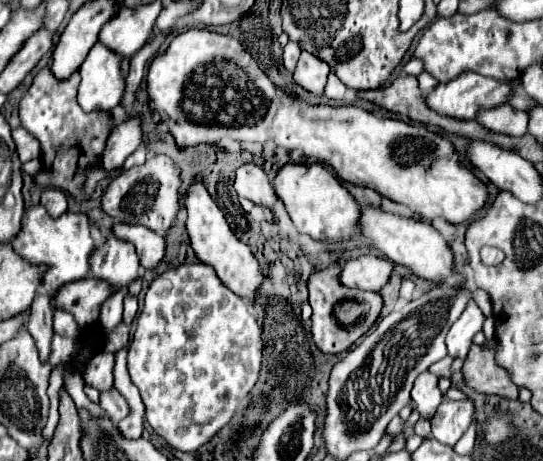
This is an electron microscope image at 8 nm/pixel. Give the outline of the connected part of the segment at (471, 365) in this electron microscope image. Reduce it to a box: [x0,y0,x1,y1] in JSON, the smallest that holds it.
[463,345,519,399]

